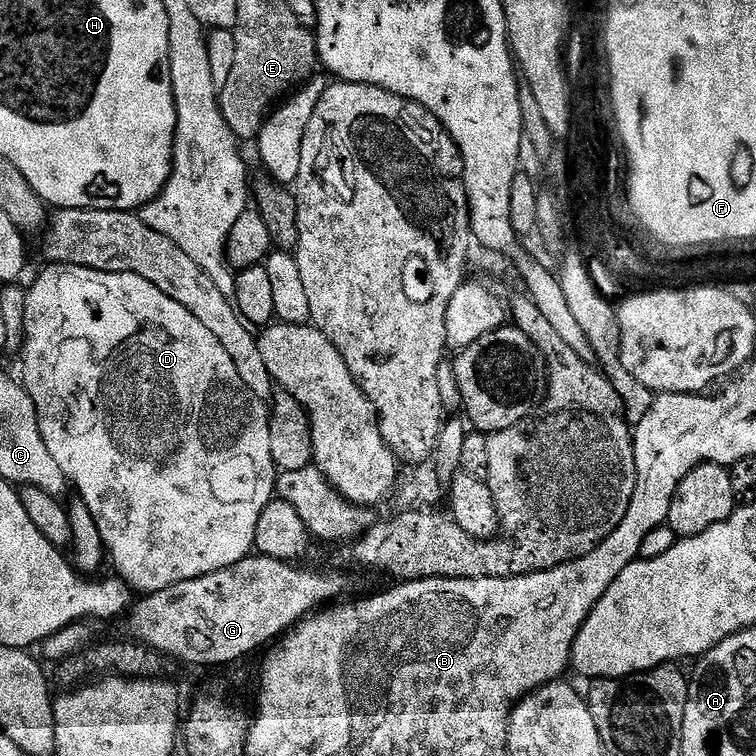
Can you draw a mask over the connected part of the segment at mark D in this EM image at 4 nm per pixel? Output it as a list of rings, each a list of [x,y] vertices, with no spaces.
[[[52,262],[47,265],[49,268],[37,278],[26,292],[26,314],[24,315],[24,346],[22,349],[22,357],[24,356],[24,376],[22,375],[22,383],[24,388],[30,394],[30,398],[36,403],[36,420],[40,424],[40,433],[46,442],[46,450],[50,450],[50,454],[54,457],[54,462],[58,462],[62,474],[68,479],[69,485],[76,488],[75,495],[83,500],[84,504],[90,510],[90,514],[94,518],[94,522],[98,526],[98,534],[102,534],[102,542],[104,543],[107,555],[110,557],[110,564],[116,567],[115,575],[123,580],[133,593],[151,594],[153,592],[161,592],[170,586],[174,586],[178,582],[186,582],[194,578],[202,578],[206,574],[214,574],[218,570],[226,570],[230,566],[234,566],[238,562],[242,562],[247,556],[253,555],[255,544],[255,531],[258,528],[259,516],[266,506],[274,499],[276,490],[276,478],[278,469],[274,458],[270,458],[270,426],[268,425],[269,409],[266,407],[265,401],[259,396],[254,395],[246,386],[246,382],[242,382],[241,376],[238,374],[234,362],[230,359],[230,354],[226,354],[222,342],[218,342],[218,338],[214,338],[214,334],[210,334],[210,330],[206,330],[206,326],[202,326],[202,322],[198,322],[198,318],[194,318],[194,314],[190,314],[190,310],[186,310],[186,306],[178,306],[178,302],[174,302],[174,298],[166,298],[166,294],[162,294],[162,290],[158,290],[158,286],[150,286],[150,282],[146,282],[146,278],[138,278],[138,274],[122,274],[121,272],[103,272],[102,270],[94,270],[86,266],[74,266],[73,264],[62,264]]]

